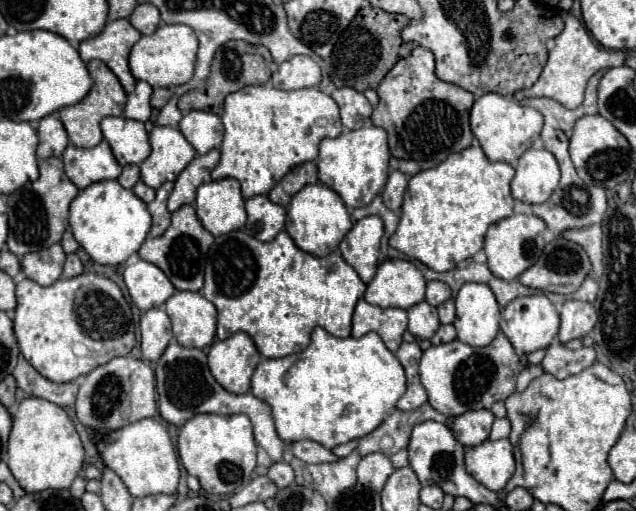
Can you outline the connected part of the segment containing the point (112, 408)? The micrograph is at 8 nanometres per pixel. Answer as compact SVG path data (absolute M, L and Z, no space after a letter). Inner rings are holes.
M114 357L106 365L96 367L84 377L80 385L76 403L76 417L84 425L92 445L98 445L100 439L106 439L112 431L126 427L128 423L136 423L146 417L156 415L156 377L150 365L142 359L130 357Z

